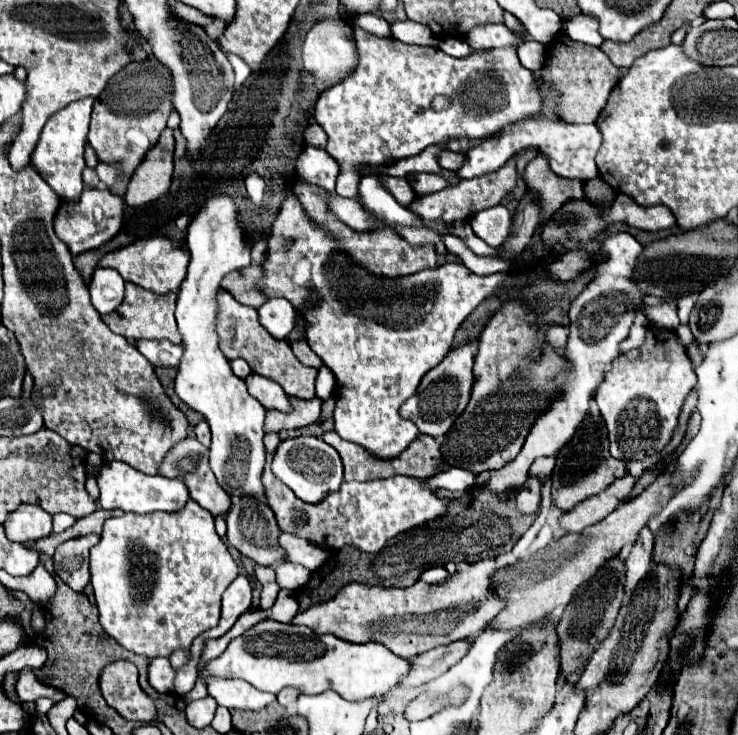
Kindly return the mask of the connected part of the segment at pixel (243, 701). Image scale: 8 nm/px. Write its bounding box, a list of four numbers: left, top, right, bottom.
[209,679,275,711]

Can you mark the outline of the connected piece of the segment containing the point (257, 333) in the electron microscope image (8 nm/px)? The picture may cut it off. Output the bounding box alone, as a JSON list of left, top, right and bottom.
[215,289,317,399]

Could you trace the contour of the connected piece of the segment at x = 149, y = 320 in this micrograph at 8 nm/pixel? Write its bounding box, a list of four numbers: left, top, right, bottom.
[101,283,181,343]

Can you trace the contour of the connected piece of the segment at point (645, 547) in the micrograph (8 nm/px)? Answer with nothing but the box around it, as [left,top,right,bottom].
[625,527,655,591]

